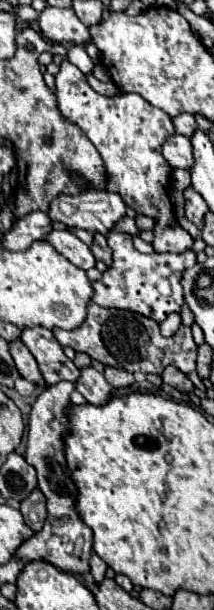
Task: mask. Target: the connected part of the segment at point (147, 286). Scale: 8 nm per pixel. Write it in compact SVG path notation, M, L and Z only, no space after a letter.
M110 231L108 247L112 251L112 265L102 273L98 281L92 283L92 301L100 307L116 307L140 313L162 323L170 313L180 313L184 305L184 291L180 285L182 271L196 263L196 253L192 249L184 253L150 253L144 255L134 249L128 233Z

